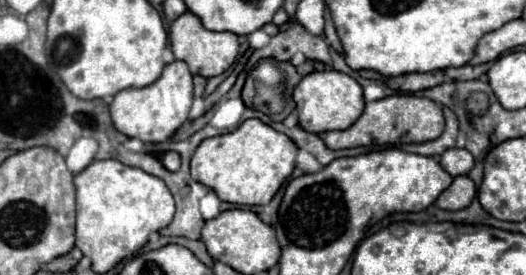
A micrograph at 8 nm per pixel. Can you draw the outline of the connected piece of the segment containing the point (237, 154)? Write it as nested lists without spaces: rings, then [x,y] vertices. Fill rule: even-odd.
[[[248,119],[236,131],[204,139],[192,157],[190,169],[192,169],[192,177],[200,181],[202,185],[206,185],[208,189],[212,189],[222,201],[228,201],[234,205],[268,205],[274,193],[292,175],[296,167],[296,153],[298,153],[298,147],[294,145],[294,141],[290,141],[290,137],[272,129],[260,119]]]

